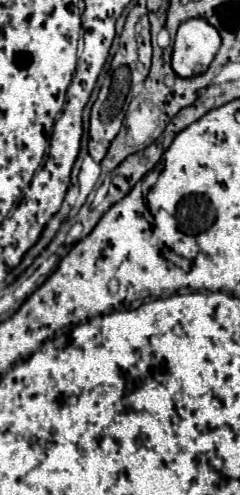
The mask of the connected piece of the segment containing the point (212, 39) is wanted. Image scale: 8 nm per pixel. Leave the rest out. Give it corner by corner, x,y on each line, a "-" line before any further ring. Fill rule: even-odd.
194,17
180,25
174,39
172,69
178,77
194,77
208,69
220,47
218,31
204,19

